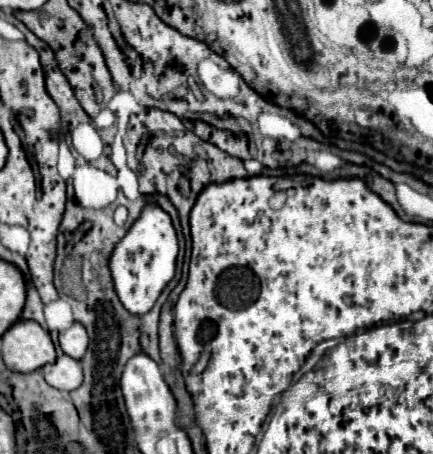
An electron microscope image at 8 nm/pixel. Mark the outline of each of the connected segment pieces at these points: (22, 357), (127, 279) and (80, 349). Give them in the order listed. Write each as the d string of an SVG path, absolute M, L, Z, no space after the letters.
M18 320L2 334L2 358L14 372L32 372L56 360L50 334L34 320Z
M146 206L128 234L114 248L110 260L114 288L128 312L148 312L156 304L164 286L174 278L176 256L178 238L172 228L170 216L158 206Z
M74 322L68 330L60 332L58 342L60 342L60 348L64 350L64 354L80 360L86 352L86 346L88 346L88 334L84 332L82 324Z

